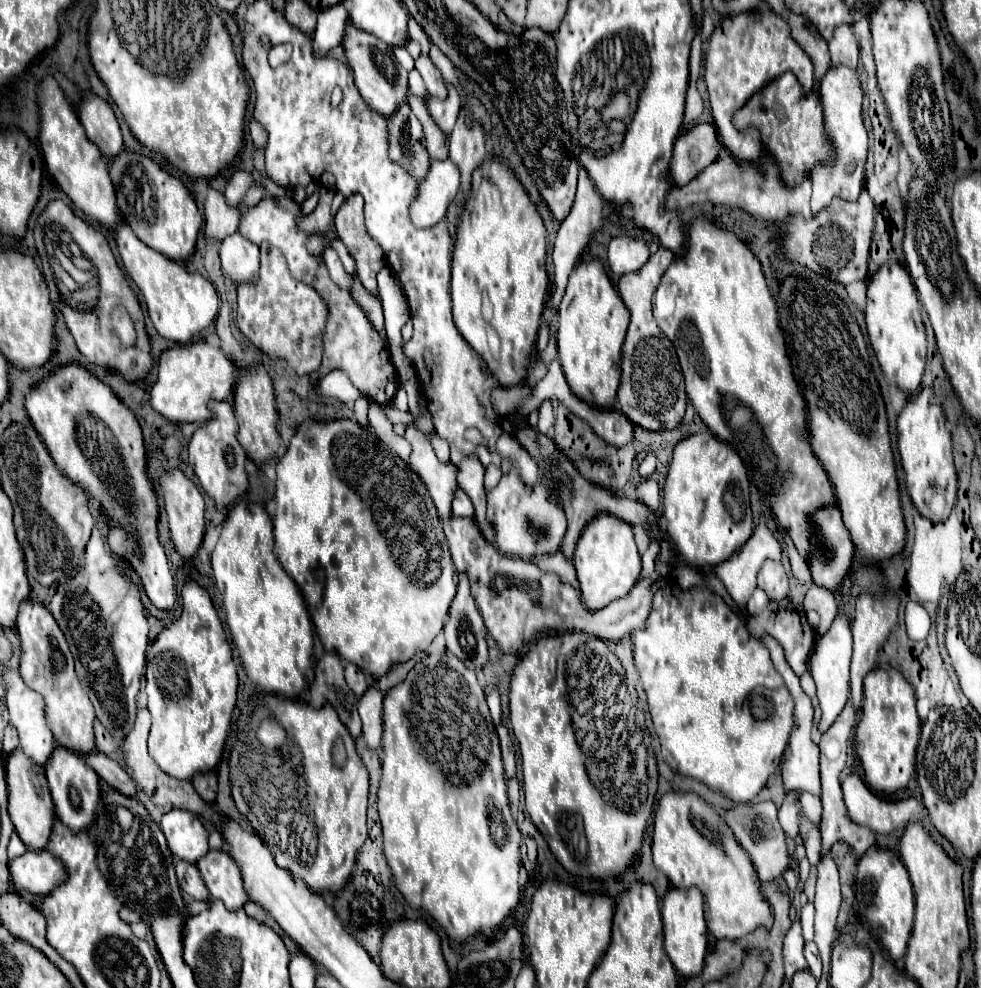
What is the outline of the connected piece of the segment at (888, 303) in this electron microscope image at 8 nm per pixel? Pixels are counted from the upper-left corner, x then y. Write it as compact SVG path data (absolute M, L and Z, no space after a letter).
M898 262L884 264L868 282L866 330L880 368L890 384L896 384L910 398L916 396L926 362L926 332L918 310L918 294L910 274Z

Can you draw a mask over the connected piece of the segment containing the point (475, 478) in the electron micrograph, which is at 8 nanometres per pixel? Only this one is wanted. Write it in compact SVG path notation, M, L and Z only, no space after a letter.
M466 456L464 462L456 464L458 470L458 484L464 488L464 492L470 496L474 510L476 510L476 522L484 534L484 538L494 544L494 530L490 522L486 520L486 494L484 494L484 466L476 456Z

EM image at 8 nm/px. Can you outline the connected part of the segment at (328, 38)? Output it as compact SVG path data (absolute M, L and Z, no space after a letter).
M342 2L318 12L316 30L312 36L316 54L328 54L334 46L338 46L342 42L346 24L348 24L348 12Z

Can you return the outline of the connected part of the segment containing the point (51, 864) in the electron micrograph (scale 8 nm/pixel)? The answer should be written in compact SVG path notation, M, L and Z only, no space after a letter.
M46 850L26 852L10 862L14 882L32 894L50 894L56 886L60 886L66 880L64 868L66 866L60 862L60 858Z

